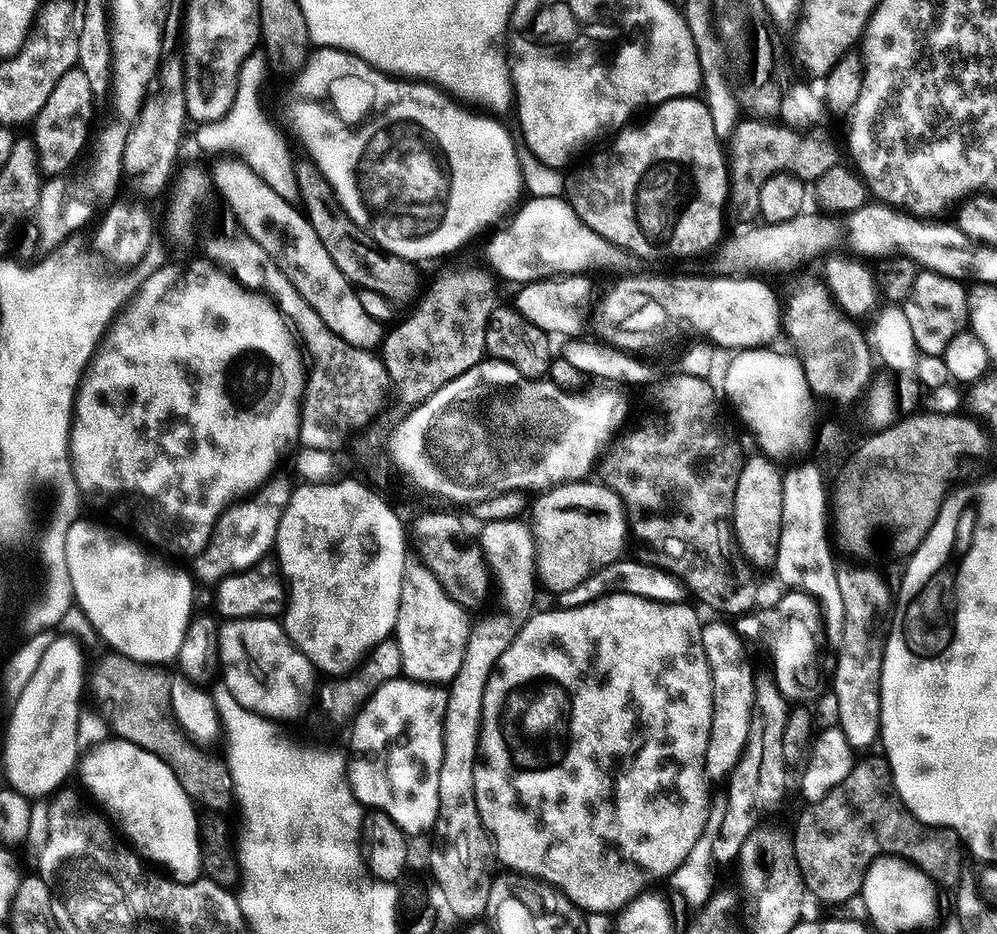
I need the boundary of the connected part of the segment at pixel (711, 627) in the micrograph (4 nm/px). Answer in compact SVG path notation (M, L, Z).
M716 618L713 624L705 623L702 627L702 646L710 662L714 686L714 718L710 726L710 742L706 748L704 769L713 781L731 777L736 769L736 764L744 753L756 710L756 676L752 672L751 662L748 661L748 652L744 649L745 641L731 623L723 622L728 623Z

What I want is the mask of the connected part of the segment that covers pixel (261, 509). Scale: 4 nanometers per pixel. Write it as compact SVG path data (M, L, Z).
M269 482L251 498L233 503L216 524L216 531L212 539L199 556L195 557L197 581L205 580L209 586L215 585L234 572L247 572L255 569L256 564L267 552L273 551L276 543L276 531L280 526L280 519L284 514L284 507L288 505L290 495L289 485Z

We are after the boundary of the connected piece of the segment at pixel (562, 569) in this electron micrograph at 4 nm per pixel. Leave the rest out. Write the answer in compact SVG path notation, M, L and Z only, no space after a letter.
M565 482L541 491L540 497L530 504L530 527L536 543L536 575L539 583L544 584L553 594L566 590L574 590L578 582L590 578L595 571L621 559L625 555L624 539L629 539L628 514L624 511L624 503L614 490L610 490L603 482Z

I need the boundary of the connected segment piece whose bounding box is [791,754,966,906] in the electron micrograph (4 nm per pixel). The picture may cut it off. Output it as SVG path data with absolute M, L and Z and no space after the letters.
M883 755L857 759L856 765L818 802L808 804L805 812L796 820L796 832L791 833L794 863L800 869L800 879L807 891L812 892L824 904L837 906L848 898L860 894L866 870L880 856L900 856L904 860L917 864L930 876L949 886L959 881L965 867L966 849L961 838L953 828L934 828L924 824L910 811L896 793L892 781L892 771Z

